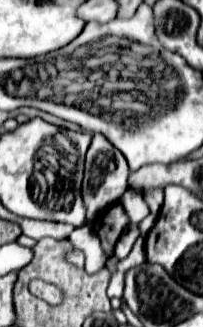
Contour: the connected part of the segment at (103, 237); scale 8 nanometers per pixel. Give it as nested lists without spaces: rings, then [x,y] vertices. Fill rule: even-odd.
[[[120,203],[110,207],[110,211],[102,213],[96,219],[96,233],[98,233],[100,241],[102,241],[102,247],[108,253],[108,257],[112,257],[114,245],[120,239],[120,235],[124,233],[124,229],[128,227],[128,223],[130,223],[128,215],[126,215],[126,211],[122,209]]]

